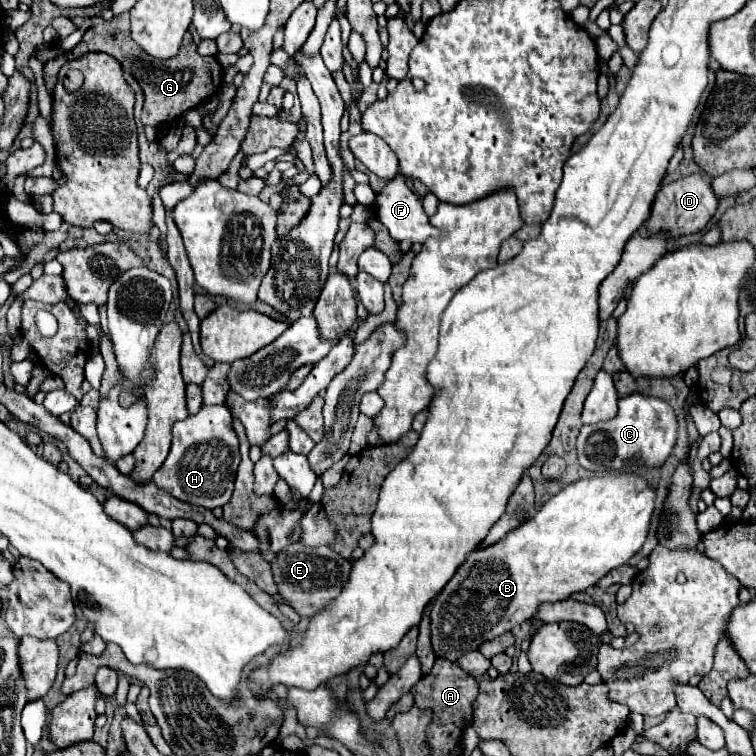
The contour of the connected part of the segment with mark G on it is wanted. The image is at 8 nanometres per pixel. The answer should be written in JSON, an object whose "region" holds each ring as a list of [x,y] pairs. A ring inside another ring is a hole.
{"region":[[[123,13],[107,23],[101,23],[93,29],[87,29],[87,33],[83,35],[81,43],[75,45],[71,51],[51,59],[49,63],[45,63],[45,85],[47,91],[51,93],[51,89],[57,83],[57,73],[61,69],[63,63],[81,57],[85,53],[91,51],[101,51],[107,53],[111,57],[115,57],[121,67],[125,71],[129,71],[141,85],[143,93],[145,93],[145,105],[143,105],[143,115],[141,121],[143,125],[153,125],[153,127],[171,127],[173,123],[179,121],[179,117],[183,115],[183,111],[201,105],[205,99],[217,95],[219,85],[221,85],[221,65],[215,57],[201,57],[197,53],[197,47],[191,39],[191,35],[187,33],[183,43],[181,43],[181,51],[177,57],[169,59],[169,61],[161,61],[161,59],[149,59],[149,55],[145,55],[135,43],[133,39],[129,39],[129,13]],[[91,33],[97,35],[97,43],[99,49],[91,49]]]}

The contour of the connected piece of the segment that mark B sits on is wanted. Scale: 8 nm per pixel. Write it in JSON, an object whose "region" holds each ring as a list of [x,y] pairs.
{"region":[[[605,473],[579,479],[561,489],[531,519],[523,521],[503,539],[473,551],[431,605],[431,647],[435,657],[455,663],[463,653],[477,651],[485,641],[529,621],[541,603],[555,603],[585,591],[611,569],[625,565],[647,539],[653,503],[655,489],[637,475]]]}

